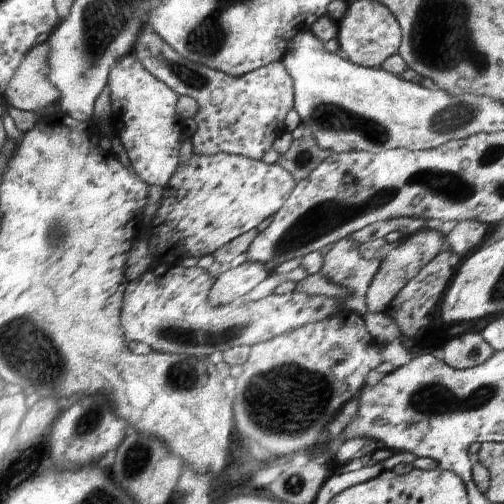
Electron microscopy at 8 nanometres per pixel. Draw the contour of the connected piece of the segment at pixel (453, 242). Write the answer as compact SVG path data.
M478 220L462 221L454 226L448 236L444 237L446 245L464 260L485 243L488 227L487 223L481 223Z

